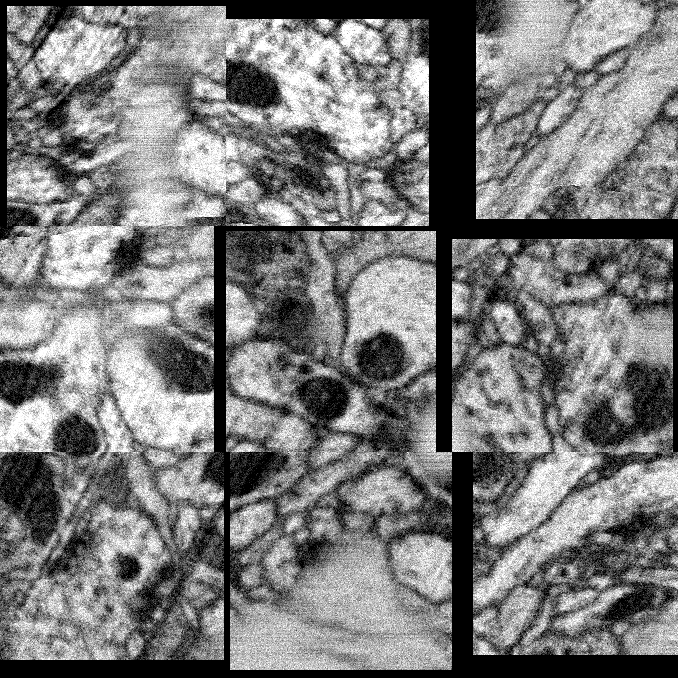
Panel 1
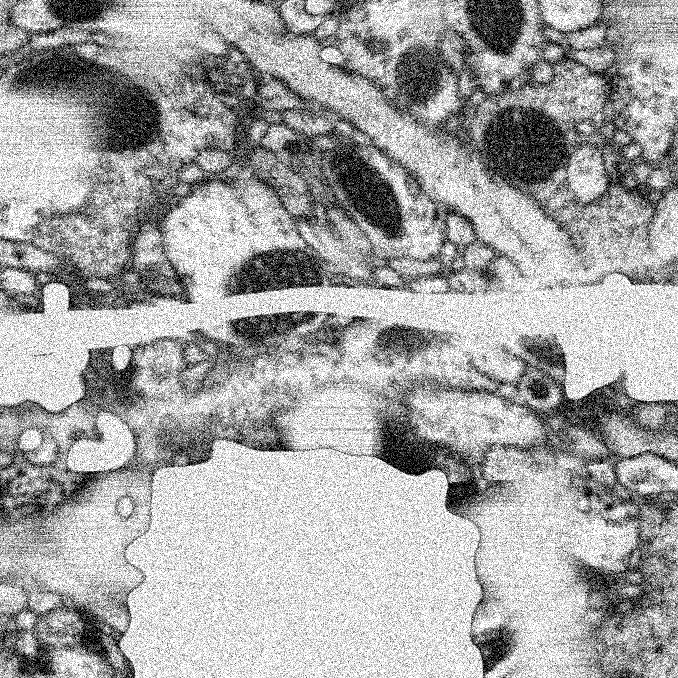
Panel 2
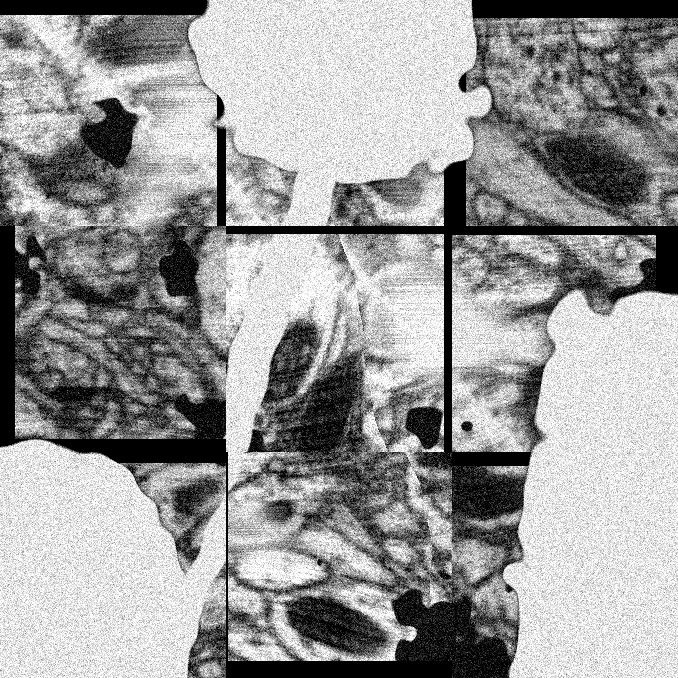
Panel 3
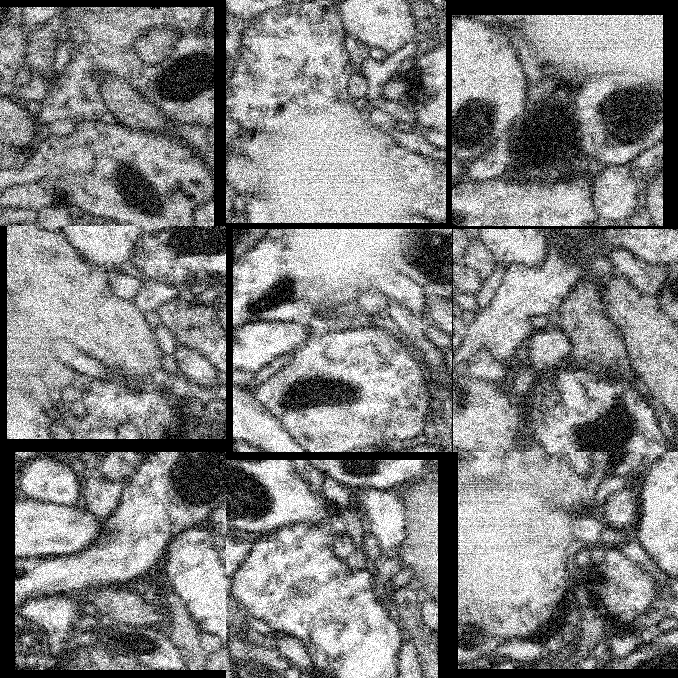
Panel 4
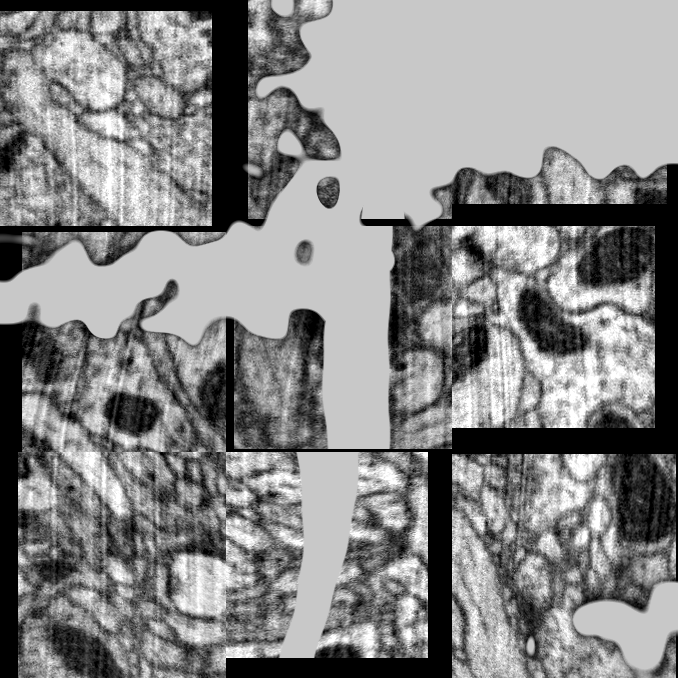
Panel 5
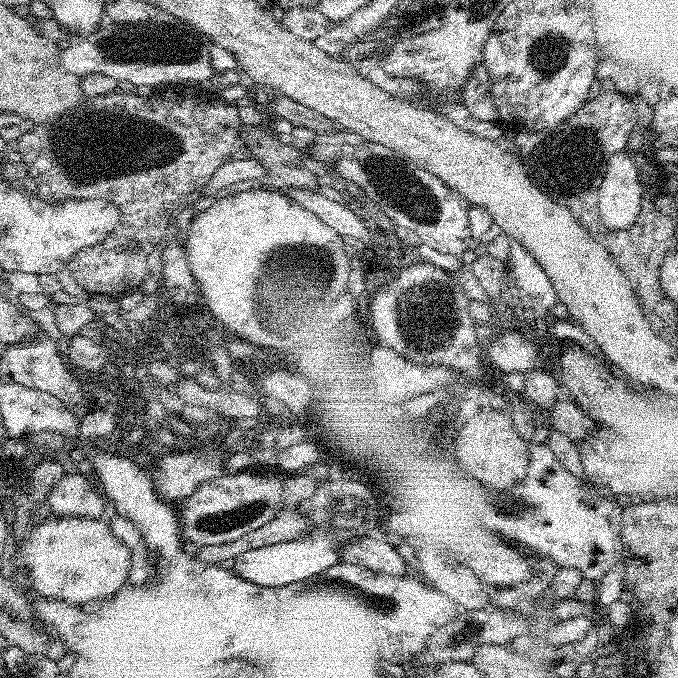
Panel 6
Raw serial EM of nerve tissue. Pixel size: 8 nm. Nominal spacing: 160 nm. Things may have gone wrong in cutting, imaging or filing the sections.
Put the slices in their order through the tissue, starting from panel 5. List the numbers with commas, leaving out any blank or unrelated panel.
5, 1, 4, 3, 6, 2

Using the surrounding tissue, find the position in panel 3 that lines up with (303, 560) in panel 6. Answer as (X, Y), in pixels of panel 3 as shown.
(314, 575)

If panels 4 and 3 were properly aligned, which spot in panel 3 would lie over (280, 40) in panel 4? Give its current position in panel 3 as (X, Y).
(521, 35)

